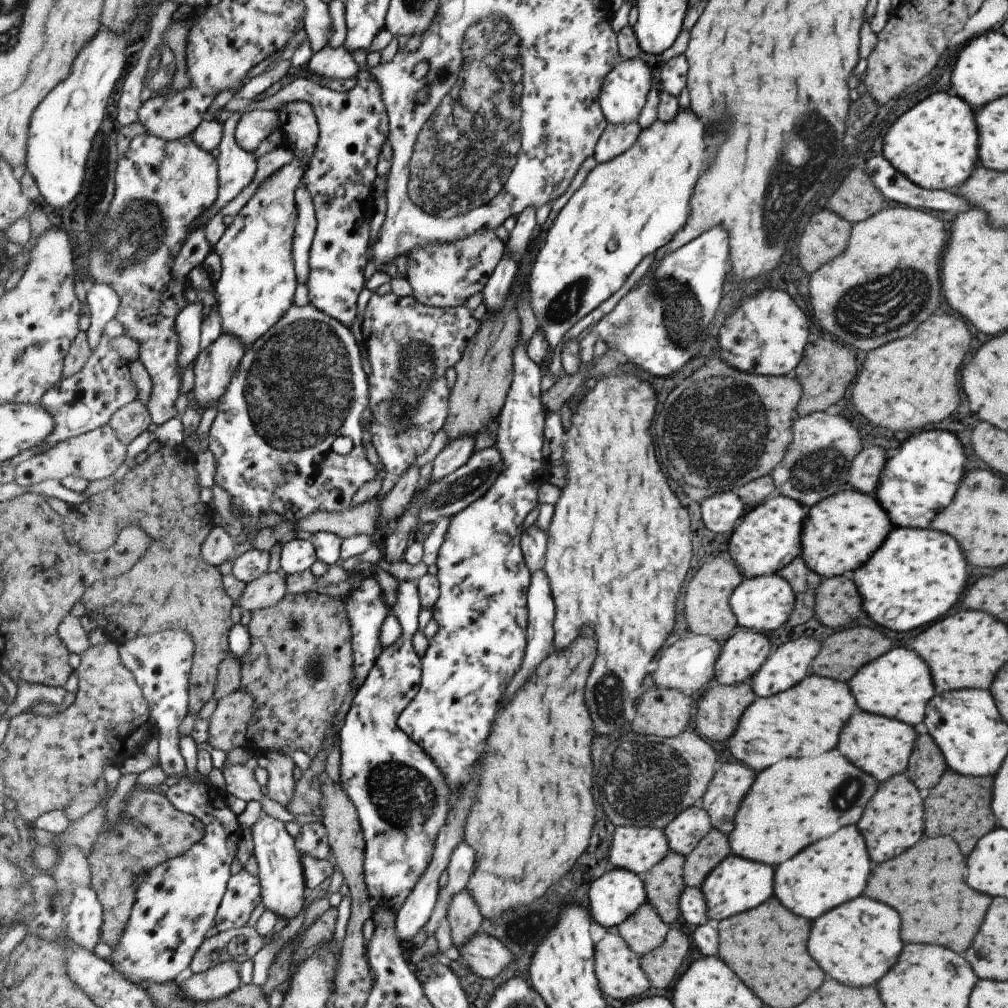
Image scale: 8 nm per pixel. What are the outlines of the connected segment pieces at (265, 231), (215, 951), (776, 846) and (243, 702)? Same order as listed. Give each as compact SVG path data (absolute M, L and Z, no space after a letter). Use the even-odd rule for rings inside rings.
M296 155L293 156L291 164L281 167L274 172L264 182L262 182L256 189L255 194L246 202L243 208L234 216L232 223L225 228L222 238L219 240L213 250L217 251L222 258L222 271L219 280L215 282L216 294L220 300L220 313L222 314L222 327L224 332L242 338L245 346L253 346L259 338L261 338L293 305L293 298L295 298L295 290L297 290L298 276L296 264L294 261L294 238L295 231L298 225L298 202L296 201L296 193L299 185L302 184L304 174L306 173L309 163L303 162Z
M245 926L218 932L199 947L190 968L193 974L207 972L221 963L232 961L237 952L244 952L245 960L251 960L267 943L265 936L259 936L254 927Z
M829 750L815 758L787 758L783 762L775 762L771 770L761 772L759 782L755 782L755 786L751 786L751 794L747 794L747 802L743 802L743 806L738 806L739 814L734 816L735 828L728 834L729 847L733 855L772 867L785 862L805 846L817 842L819 838L833 834L841 826L855 824L861 816L865 803L878 787L878 782L872 776L843 760L843 756L837 750ZM809 778L811 778L811 804L813 804L811 814L809 814Z
M243 689L219 700L209 719L209 744L227 753L247 746L246 734L254 717L255 704L255 697Z

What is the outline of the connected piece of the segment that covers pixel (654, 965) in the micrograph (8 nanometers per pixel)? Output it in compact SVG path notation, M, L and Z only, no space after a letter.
M671 928L666 941L658 949L641 958L643 970L650 978L652 986L669 988L681 964L685 962L689 950L691 950L689 936L679 928Z

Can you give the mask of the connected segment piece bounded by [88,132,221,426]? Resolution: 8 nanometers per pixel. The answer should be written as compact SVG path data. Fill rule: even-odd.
M148 132L135 137L131 141L129 150L119 159L118 165L115 168L116 193L114 202L106 214L107 218L101 222L101 226L99 226L99 230L97 230L99 234L95 236L95 242L90 244L90 246L93 246L93 250L90 250L90 269L88 270L88 274L91 276L90 281L92 281L93 284L107 282L118 292L121 304L115 315L115 319L123 326L125 335L129 335L131 338L140 342L140 360L150 372L154 384L153 396L147 406L152 414L152 422L157 426L165 425L166 422L169 422L179 414L175 402L177 402L177 398L179 398L179 394L182 392L182 364L180 363L182 344L180 343L179 330L176 328L176 320L179 314L183 312L183 309L190 304L186 292L192 287L192 284L189 282L188 276L184 279L180 279L174 275L174 264L176 258L180 255L181 249L186 244L188 238L187 232L190 232L189 226L195 222L195 219L200 214L203 214L203 212L211 208L219 196L221 186L219 169L220 164L217 153L203 150L202 147L195 142L193 135L176 141L166 141L164 138L159 138Z

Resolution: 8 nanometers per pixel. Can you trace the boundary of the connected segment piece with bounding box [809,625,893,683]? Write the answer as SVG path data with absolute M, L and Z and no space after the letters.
M856 625L853 628L843 628L823 640L820 652L810 662L810 674L825 677L834 681L847 682L852 674L870 660L885 654L893 644L889 637L865 626Z

